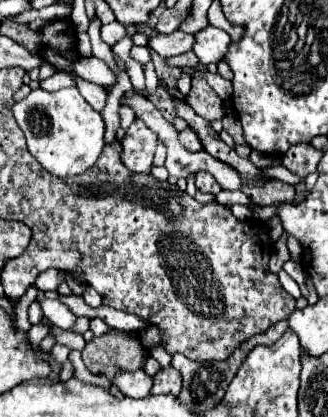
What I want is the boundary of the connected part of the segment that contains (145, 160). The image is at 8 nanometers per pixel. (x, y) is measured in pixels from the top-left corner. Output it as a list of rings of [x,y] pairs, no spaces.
[[[135,120],[127,130],[125,138],[121,140],[121,144],[123,144],[123,164],[131,172],[149,174],[153,164],[157,134],[149,130],[141,120]]]

